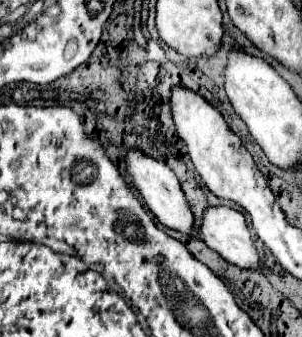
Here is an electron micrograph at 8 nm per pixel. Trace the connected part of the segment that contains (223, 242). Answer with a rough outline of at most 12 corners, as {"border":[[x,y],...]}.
{"border":[[227,205],[203,211],[201,237],[225,261],[259,267],[245,217]]}

